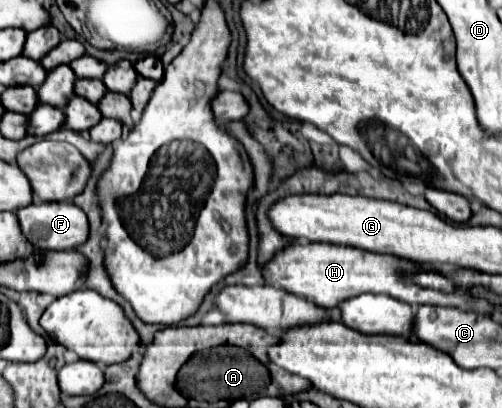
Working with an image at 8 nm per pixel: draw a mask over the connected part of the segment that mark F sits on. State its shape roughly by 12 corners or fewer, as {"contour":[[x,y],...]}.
{"contour":[[74,199],[20,209],[26,239],[42,251],[76,249],[88,217]]}

